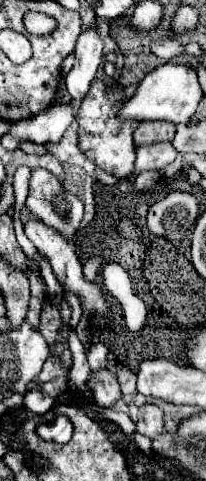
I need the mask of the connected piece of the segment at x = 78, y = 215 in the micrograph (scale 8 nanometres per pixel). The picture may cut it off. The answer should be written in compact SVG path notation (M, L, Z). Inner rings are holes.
M33 168L29 178L29 196L25 206L47 226L59 230L69 240L75 238L75 226L83 218L83 202L67 192L49 170Z

